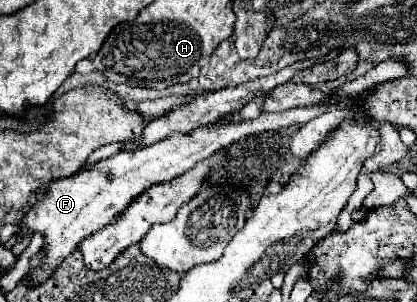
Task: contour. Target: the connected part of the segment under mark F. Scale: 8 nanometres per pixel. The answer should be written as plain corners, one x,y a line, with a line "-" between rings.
299,108
289,110
281,114
263,112
255,120
241,120
241,122
229,122
225,118
219,118
215,124
195,128
189,134
171,134
165,140
159,140
151,146
137,148
137,150
121,150
119,154
111,158
97,160
93,164
85,164
79,172
75,172
69,178
55,180
47,192
45,198
39,200
29,214
19,222
21,226
27,226
31,234
43,236
43,260
35,270
29,270
29,274
23,278
27,286
39,286
51,278
51,274
57,270
57,266
77,248
77,244
107,224
113,224
117,216
147,188
153,184
169,182
175,176
181,176
189,168
193,168
197,162
213,156
217,150
241,140
249,134
259,134
265,130
281,130
293,124
305,124
313,120
315,116
327,112
327,108

